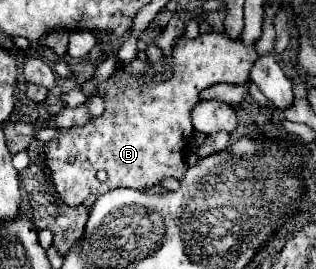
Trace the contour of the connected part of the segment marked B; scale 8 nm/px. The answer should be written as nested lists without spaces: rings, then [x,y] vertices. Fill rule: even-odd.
[[[210,32],[210,34],[200,34],[194,40],[178,38],[174,42],[172,50],[172,64],[166,64],[164,60],[156,64],[140,62],[138,58],[126,66],[120,66],[110,80],[102,82],[98,88],[98,94],[106,94],[106,110],[102,116],[92,118],[84,128],[70,128],[62,130],[58,140],[52,140],[46,144],[46,164],[52,172],[52,182],[60,198],[68,206],[78,206],[82,204],[90,194],[96,192],[108,192],[108,188],[118,188],[118,186],[138,186],[138,184],[156,184],[164,178],[182,178],[186,168],[182,164],[182,156],[186,152],[186,146],[190,144],[190,138],[194,134],[192,126],[192,108],[200,102],[200,92],[208,86],[228,82],[228,84],[244,84],[248,80],[248,74],[252,70],[252,64],[256,62],[258,54],[254,46],[246,46],[240,40],[230,40],[224,34]],[[172,70],[170,80],[156,80],[158,72]],[[98,170],[108,172],[106,182],[98,182],[96,174]]]

